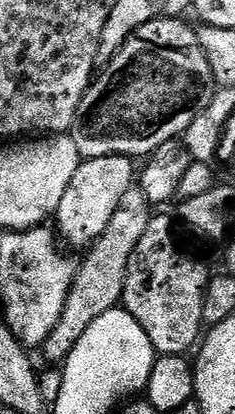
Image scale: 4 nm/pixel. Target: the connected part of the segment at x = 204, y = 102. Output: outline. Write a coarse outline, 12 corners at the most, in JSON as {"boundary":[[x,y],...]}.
{"boundary":[[185,20],[144,23],[91,81],[82,159],[152,155],[216,92]]}

